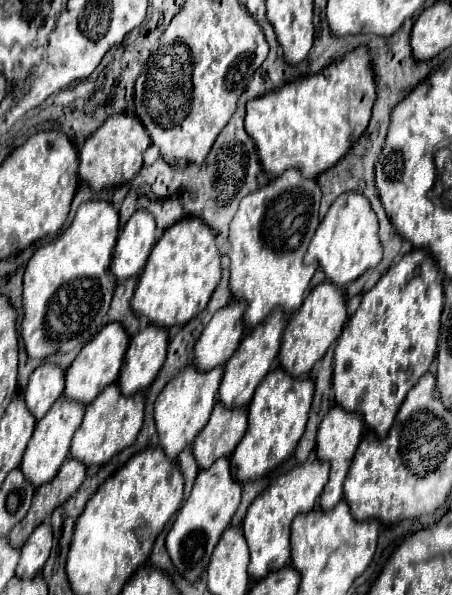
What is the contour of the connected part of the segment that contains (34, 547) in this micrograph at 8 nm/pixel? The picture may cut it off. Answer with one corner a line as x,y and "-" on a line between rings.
48,522
40,524
26,544
20,548
20,562
16,568
18,578
34,578
42,572
52,550
52,528

